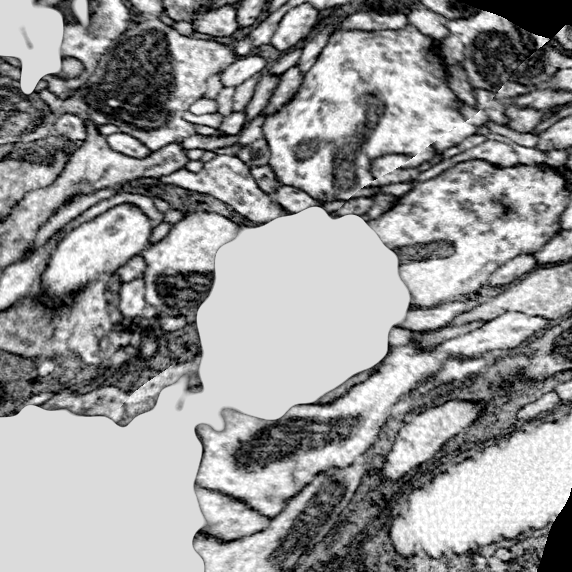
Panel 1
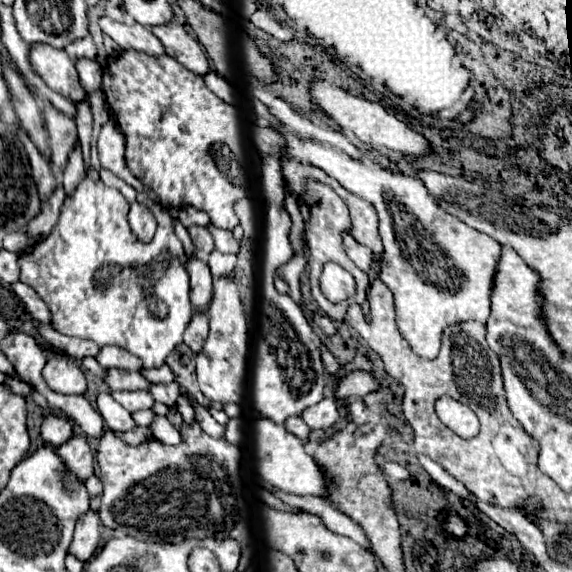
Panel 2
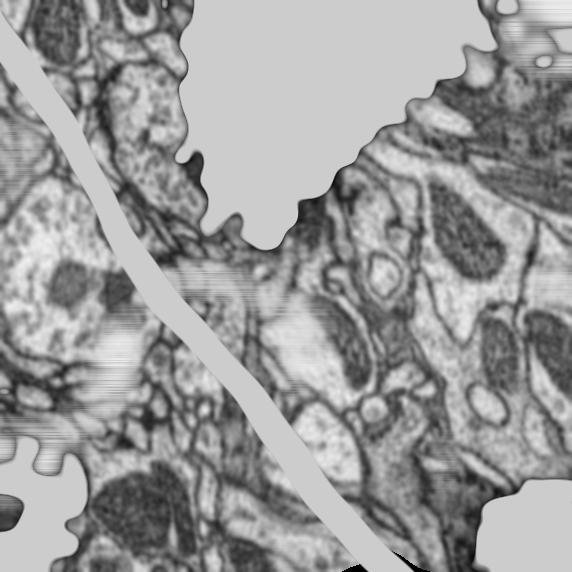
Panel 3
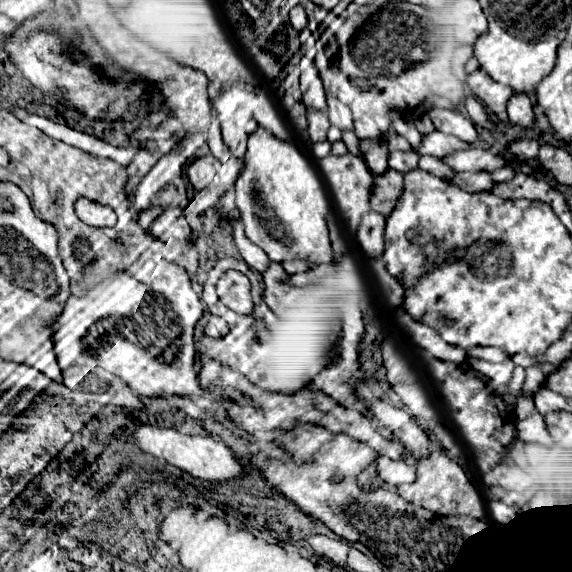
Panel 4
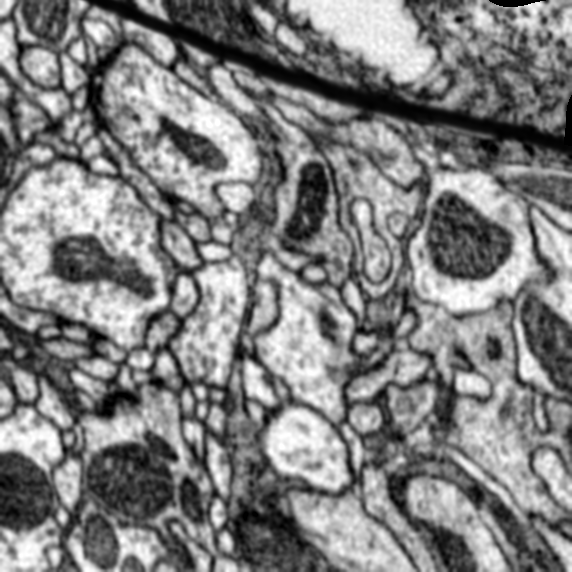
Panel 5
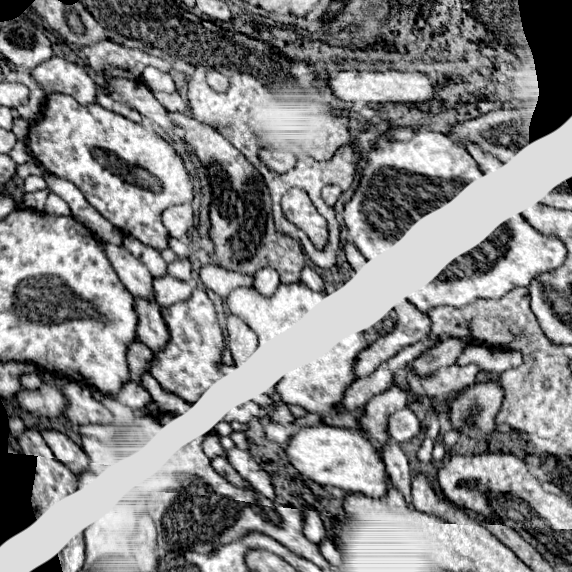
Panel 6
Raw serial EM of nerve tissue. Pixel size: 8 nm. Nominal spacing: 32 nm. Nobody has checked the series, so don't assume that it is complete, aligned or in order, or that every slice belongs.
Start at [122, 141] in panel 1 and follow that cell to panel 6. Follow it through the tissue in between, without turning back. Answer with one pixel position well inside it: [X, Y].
[246, 467]

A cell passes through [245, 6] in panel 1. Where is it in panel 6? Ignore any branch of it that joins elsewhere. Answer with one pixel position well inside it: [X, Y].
[35, 446]

